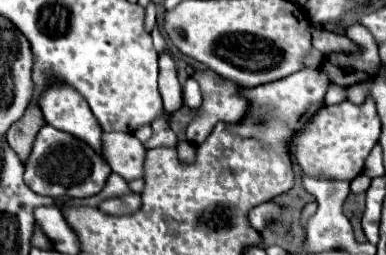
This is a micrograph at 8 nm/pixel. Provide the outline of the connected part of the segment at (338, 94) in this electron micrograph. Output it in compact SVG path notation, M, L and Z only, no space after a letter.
M330 85L328 93L326 93L326 105L336 105L340 101L346 99L346 91L348 87L340 87L340 85Z

